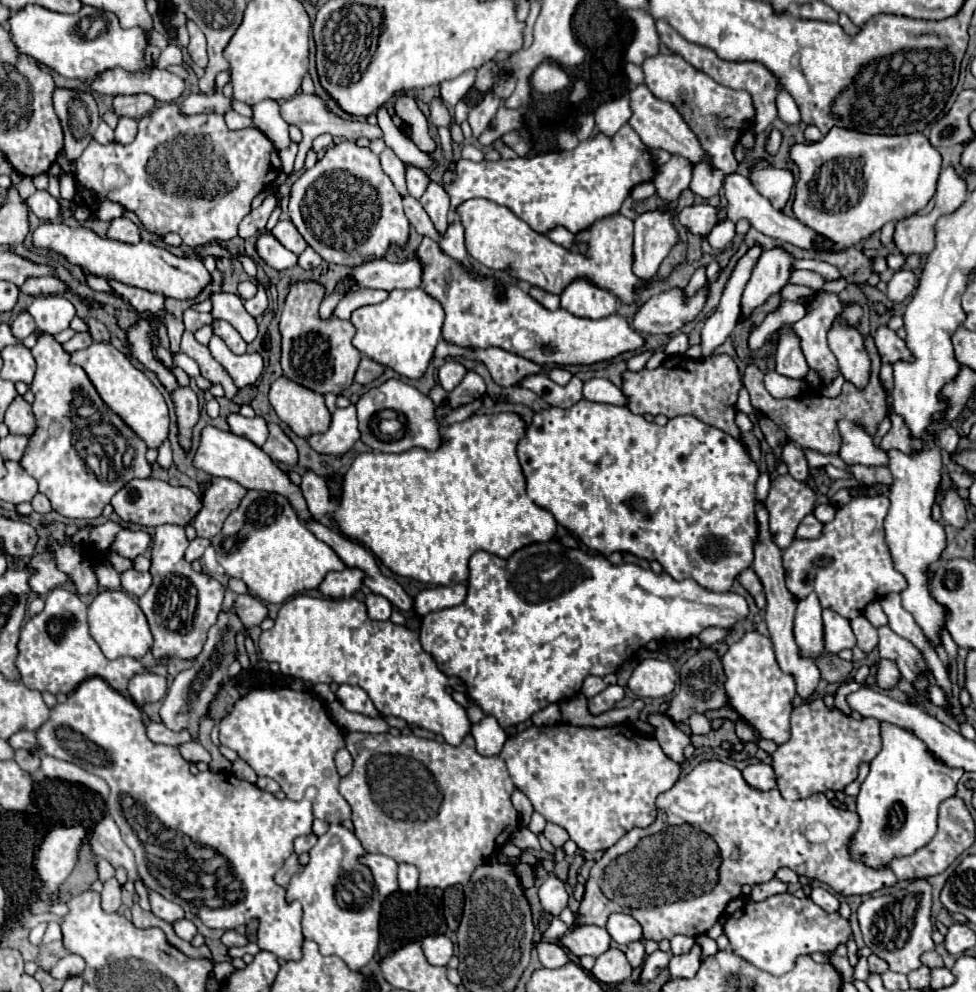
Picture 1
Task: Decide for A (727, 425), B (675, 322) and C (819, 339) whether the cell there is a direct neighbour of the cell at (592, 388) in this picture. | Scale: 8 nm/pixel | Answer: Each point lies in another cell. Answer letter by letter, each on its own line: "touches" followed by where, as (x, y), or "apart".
A: touches (623, 395)
B: apart
C: apart

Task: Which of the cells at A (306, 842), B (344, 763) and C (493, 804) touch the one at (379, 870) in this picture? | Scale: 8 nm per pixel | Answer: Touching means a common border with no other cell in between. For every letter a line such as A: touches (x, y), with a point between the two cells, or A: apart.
A: apart
B: apart
C: touches (385, 856)

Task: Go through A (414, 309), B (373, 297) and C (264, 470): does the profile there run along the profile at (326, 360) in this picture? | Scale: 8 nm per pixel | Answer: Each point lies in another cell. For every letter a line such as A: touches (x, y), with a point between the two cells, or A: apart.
A: touches (353, 337)
B: touches (339, 318)
C: apart

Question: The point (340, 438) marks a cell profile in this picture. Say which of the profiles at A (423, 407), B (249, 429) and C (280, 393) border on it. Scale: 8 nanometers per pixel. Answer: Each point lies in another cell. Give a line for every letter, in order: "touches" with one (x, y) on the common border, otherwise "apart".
A: touches (357, 421)
B: apart
C: touches (321, 432)

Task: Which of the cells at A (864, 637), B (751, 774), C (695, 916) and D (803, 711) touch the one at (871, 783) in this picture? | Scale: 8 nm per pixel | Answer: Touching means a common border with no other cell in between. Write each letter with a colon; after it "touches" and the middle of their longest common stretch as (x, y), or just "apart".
A: apart
B: apart
C: touches (860, 860)
D: touches (880, 743)

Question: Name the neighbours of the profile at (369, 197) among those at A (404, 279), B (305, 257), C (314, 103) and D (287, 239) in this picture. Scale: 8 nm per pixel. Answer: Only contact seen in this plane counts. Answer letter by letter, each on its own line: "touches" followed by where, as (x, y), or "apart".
A: touches (366, 262)
B: touches (315, 251)
C: touches (346, 139)
D: touches (299, 232)

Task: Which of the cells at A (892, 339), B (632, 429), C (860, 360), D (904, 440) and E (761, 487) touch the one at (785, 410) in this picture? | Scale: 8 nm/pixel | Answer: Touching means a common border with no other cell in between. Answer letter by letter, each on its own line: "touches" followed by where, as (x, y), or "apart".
A: touches (877, 350)
B: apart
C: touches (870, 369)
D: touches (886, 404)
E: apart

